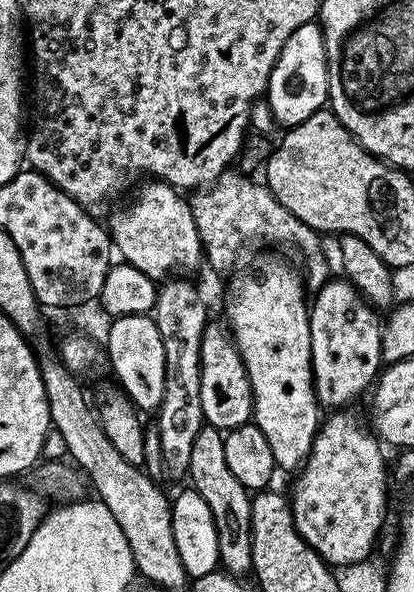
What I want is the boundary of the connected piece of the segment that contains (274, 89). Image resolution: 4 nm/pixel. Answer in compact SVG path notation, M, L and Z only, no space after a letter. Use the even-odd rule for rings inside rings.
M312 21L298 27L289 37L289 41L285 41L267 82L265 100L271 106L276 124L280 128L283 126L283 129L290 129L305 121L305 117L324 110L328 102L328 89L329 73L323 28L318 22Z

